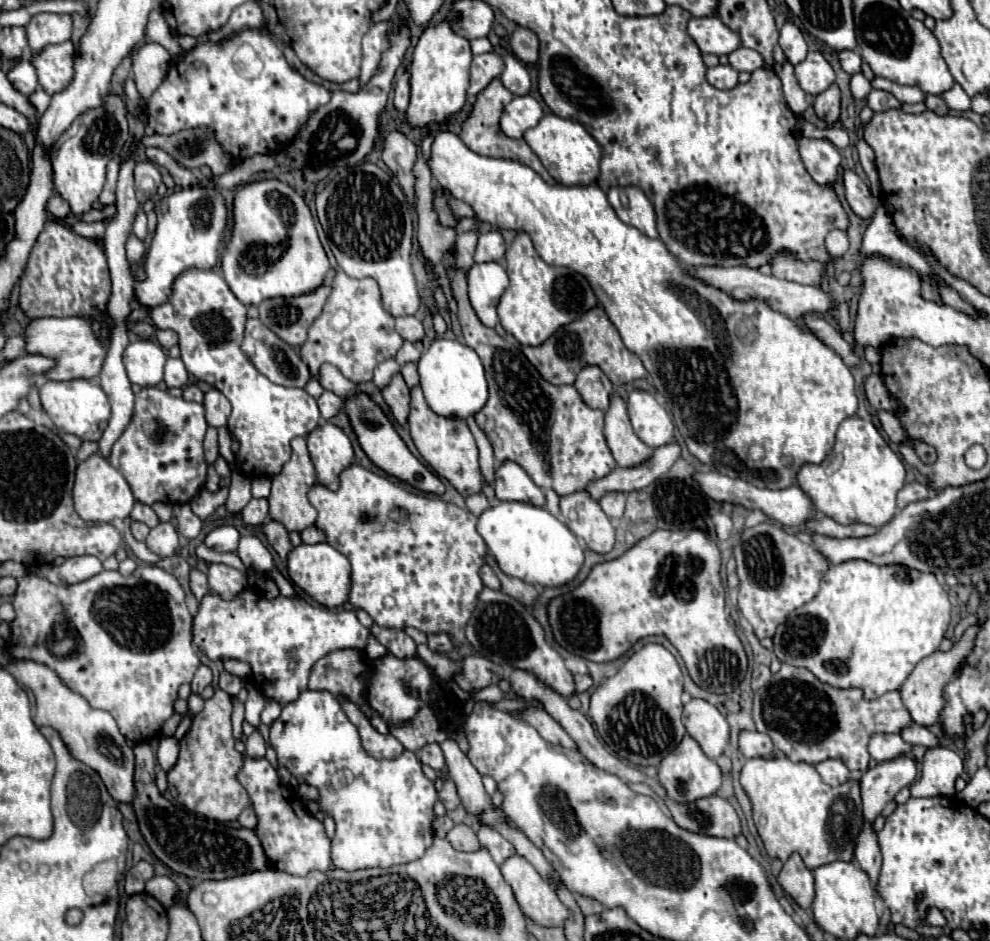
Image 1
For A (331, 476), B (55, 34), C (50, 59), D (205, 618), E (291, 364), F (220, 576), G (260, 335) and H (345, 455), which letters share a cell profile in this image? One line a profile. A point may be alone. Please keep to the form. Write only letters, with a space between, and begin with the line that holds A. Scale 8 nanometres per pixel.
A H
B
C
D
E G
F

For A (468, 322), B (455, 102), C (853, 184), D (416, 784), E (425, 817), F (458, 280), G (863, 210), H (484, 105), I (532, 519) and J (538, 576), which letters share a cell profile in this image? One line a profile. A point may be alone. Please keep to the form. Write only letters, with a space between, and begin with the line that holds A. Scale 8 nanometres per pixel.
A F
B
C G
D E
H
I J

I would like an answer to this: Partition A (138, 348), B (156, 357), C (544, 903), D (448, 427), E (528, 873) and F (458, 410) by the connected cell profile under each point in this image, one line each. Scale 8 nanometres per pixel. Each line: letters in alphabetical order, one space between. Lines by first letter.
A B
C E
D
F

